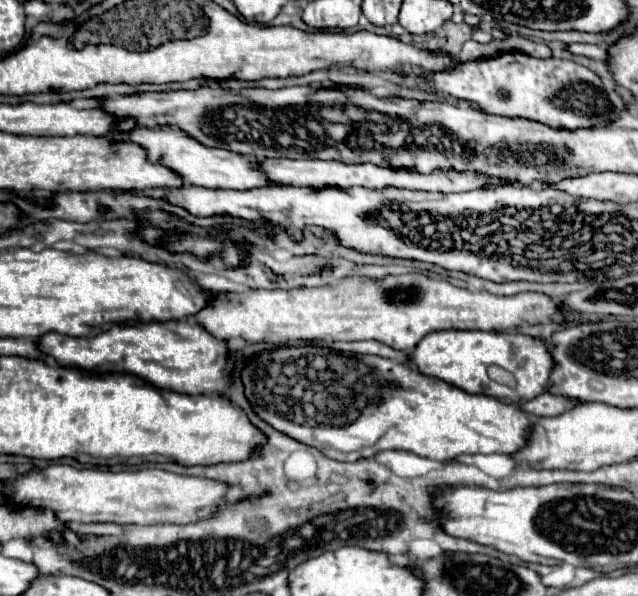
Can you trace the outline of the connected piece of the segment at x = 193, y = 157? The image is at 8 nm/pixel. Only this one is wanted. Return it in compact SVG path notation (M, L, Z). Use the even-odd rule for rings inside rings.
M138 127L130 133L110 133L112 139L116 141L134 141L150 151L150 157L154 161L162 161L170 169L174 169L182 179L186 187L198 185L198 187L208 187L208 189L236 189L236 191L246 191L246 189L260 189L260 187L272 187L276 185L268 175L264 175L260 167L260 159L252 159L248 155L240 155L228 149L220 147L204 147L200 141L192 139L190 135L184 135L180 129L148 129L148 127Z

